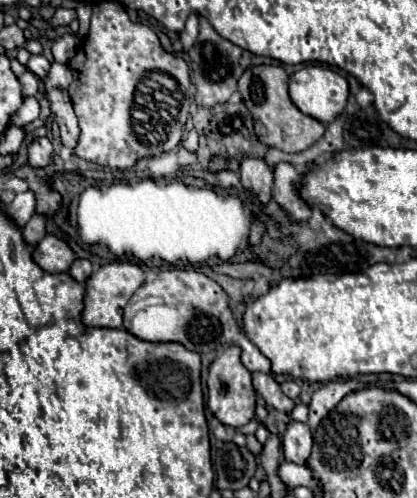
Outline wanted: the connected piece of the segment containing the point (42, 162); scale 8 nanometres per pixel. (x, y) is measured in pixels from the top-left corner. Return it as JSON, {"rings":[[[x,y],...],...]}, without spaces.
{"rings":[[[42,137],[42,139],[36,139],[30,149],[28,149],[28,163],[32,167],[48,167],[54,163],[54,149],[52,149],[52,143]]]}

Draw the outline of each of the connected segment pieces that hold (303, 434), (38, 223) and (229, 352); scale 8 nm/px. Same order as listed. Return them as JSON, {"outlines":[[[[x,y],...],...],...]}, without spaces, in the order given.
{"outlines":[[[[292,421],[284,433],[282,449],[284,449],[286,461],[306,465],[306,461],[312,453],[312,433],[310,433],[308,425]]],[[[32,215],[32,219],[26,223],[26,227],[22,229],[22,235],[26,239],[28,245],[38,245],[38,241],[44,237],[46,233],[46,221],[48,217],[46,215]]],[[[226,347],[208,369],[208,407],[226,427],[242,427],[254,417],[256,393],[252,393],[250,371],[240,363],[240,349]]]]}

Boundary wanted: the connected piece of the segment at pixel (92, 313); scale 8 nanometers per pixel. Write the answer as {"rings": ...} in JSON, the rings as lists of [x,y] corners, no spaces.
{"rings":[[[115,261],[100,267],[92,277],[86,281],[86,299],[84,299],[84,313],[82,321],[88,327],[122,327],[122,313],[134,291],[146,281],[144,271],[137,264],[129,261]]]}

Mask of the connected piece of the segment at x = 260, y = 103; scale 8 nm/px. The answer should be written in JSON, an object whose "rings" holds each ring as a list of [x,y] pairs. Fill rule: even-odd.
{"rings":[[[258,65],[250,67],[238,81],[238,89],[244,97],[248,111],[254,117],[254,129],[262,143],[268,147],[282,149],[284,153],[300,153],[312,147],[326,131],[326,125],[316,121],[314,117],[304,115],[288,95],[288,73],[280,65]],[[282,123],[284,123],[284,137],[282,137]]]}

